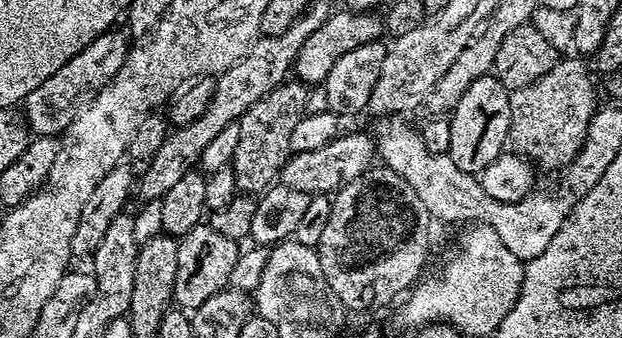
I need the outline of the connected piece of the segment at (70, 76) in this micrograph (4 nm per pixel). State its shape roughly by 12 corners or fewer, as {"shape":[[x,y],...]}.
{"shape":[[110,29],[23,104],[34,136],[60,136],[129,56]]}

